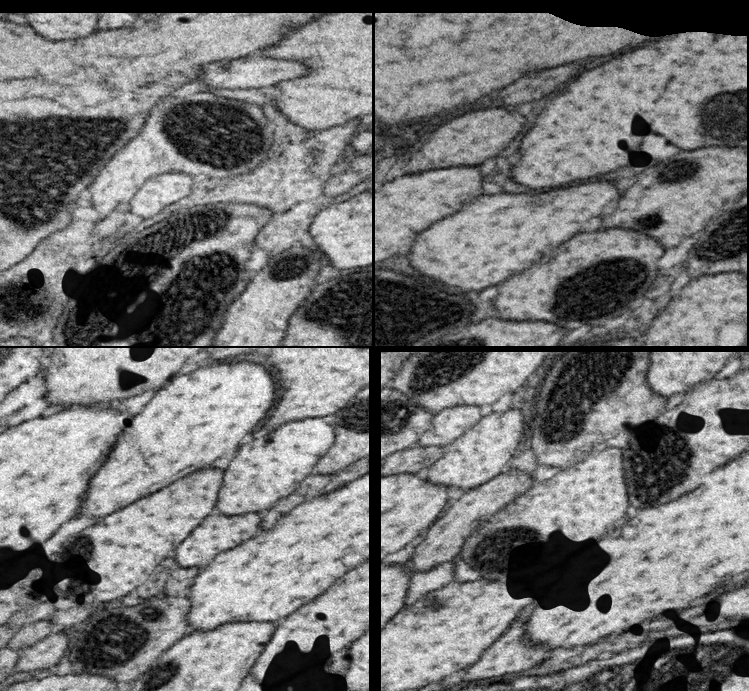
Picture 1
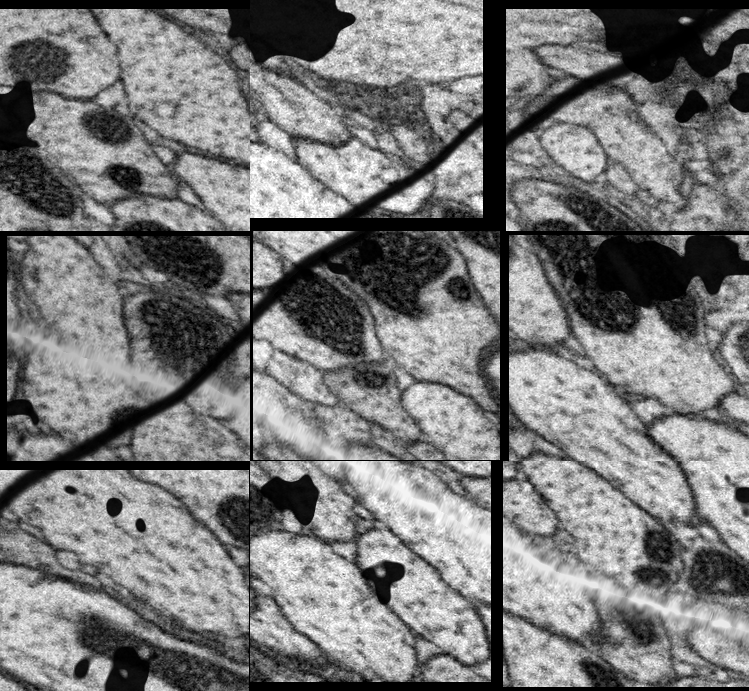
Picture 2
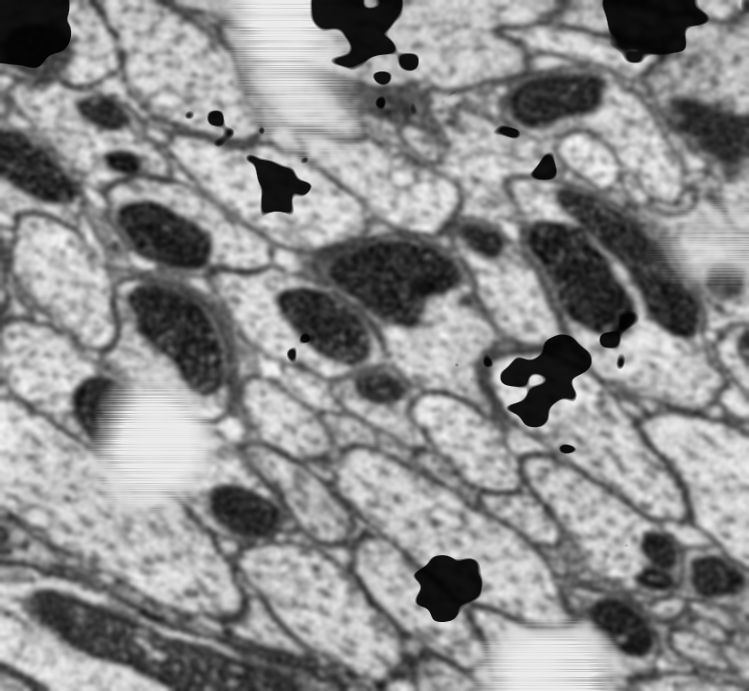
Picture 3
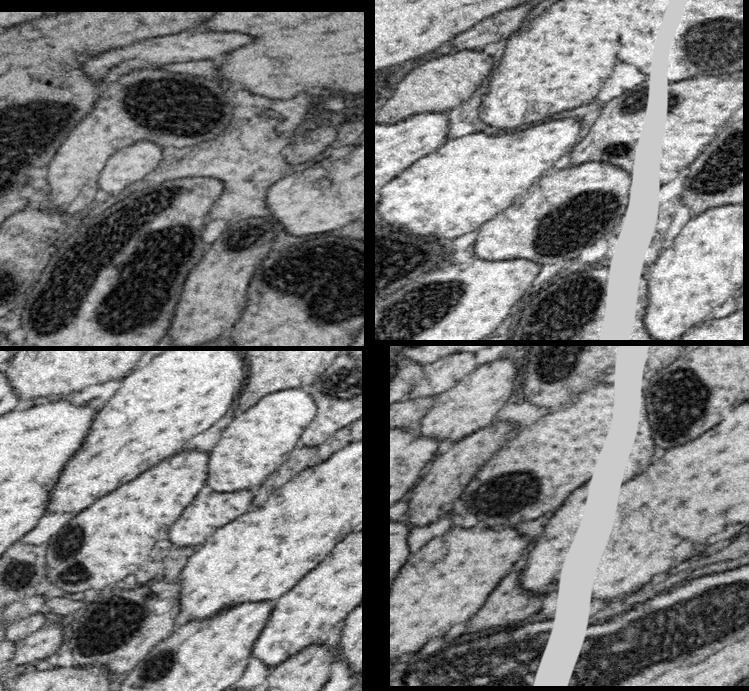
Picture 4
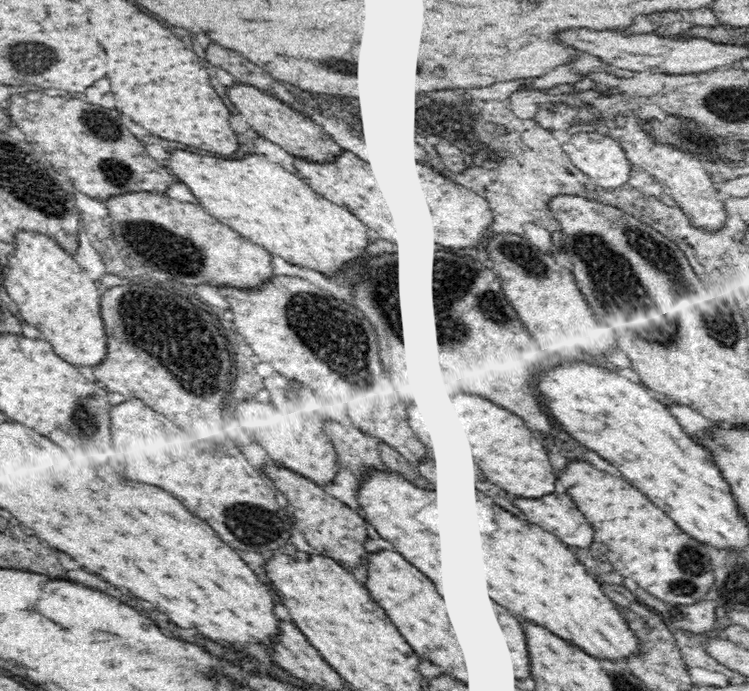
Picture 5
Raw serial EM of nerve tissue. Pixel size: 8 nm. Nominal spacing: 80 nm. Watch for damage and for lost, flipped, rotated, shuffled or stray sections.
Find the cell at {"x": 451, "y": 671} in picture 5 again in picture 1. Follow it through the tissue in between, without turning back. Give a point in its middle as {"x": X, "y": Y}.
{"x": 304, "y": 639}

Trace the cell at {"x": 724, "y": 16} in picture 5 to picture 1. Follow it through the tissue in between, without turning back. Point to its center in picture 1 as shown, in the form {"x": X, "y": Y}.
{"x": 56, "y": 22}

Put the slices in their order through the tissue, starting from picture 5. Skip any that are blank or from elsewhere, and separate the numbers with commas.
5, 2, 3, 4, 1

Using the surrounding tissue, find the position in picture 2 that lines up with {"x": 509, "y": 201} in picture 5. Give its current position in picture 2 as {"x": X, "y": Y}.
{"x": 461, "y": 174}

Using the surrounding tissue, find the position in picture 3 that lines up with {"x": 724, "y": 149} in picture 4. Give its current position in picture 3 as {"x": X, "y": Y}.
{"x": 30, "y": 152}

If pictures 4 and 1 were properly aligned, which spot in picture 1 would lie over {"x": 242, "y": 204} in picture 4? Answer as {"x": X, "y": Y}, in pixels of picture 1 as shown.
{"x": 278, "y": 239}

